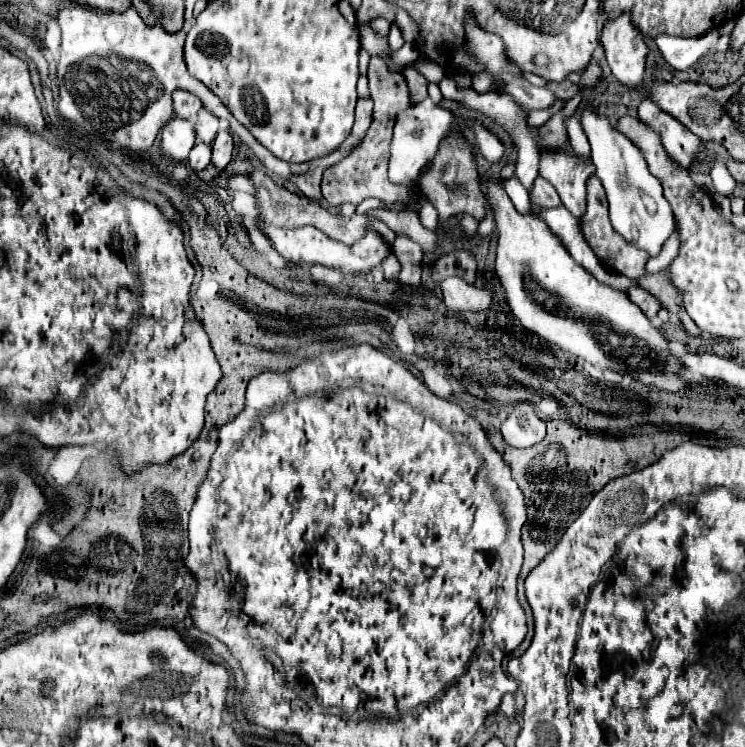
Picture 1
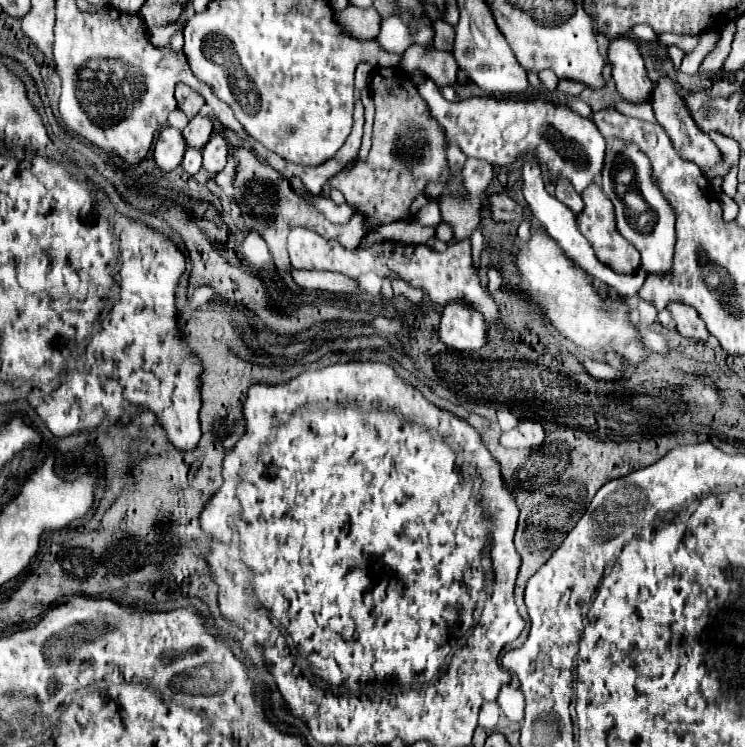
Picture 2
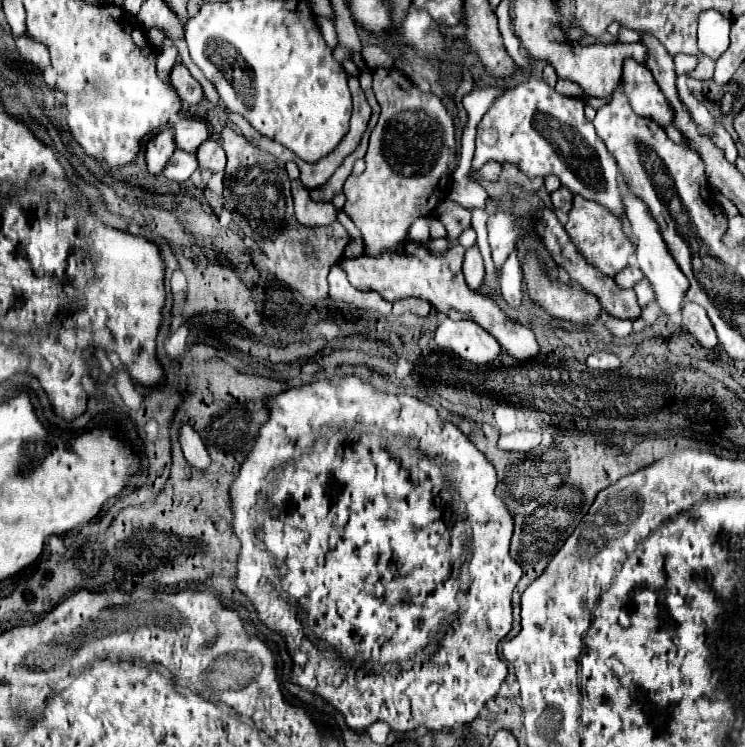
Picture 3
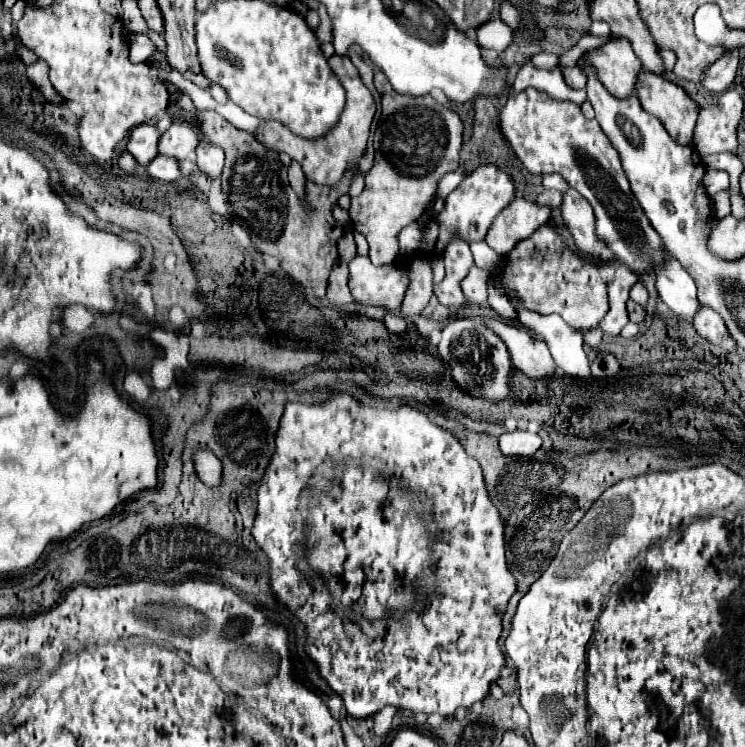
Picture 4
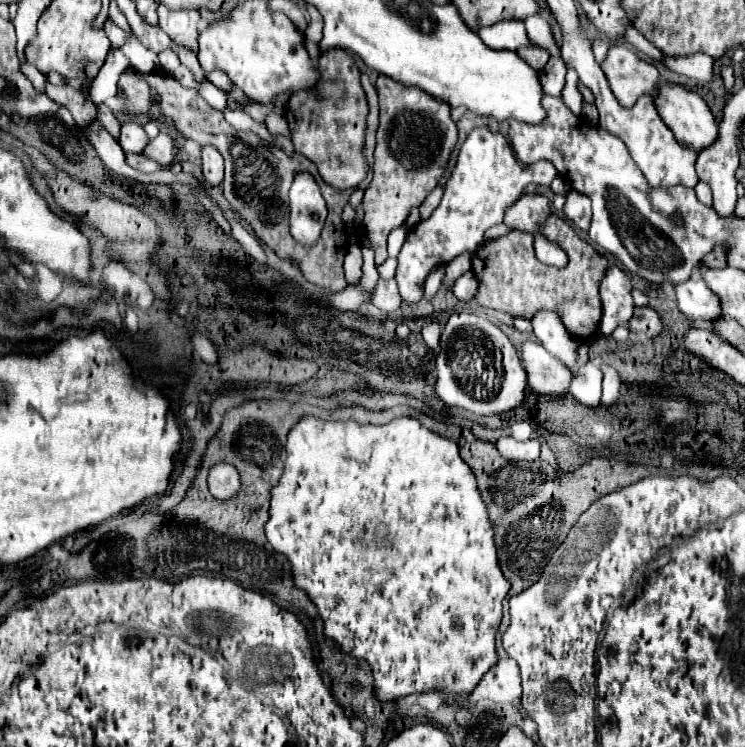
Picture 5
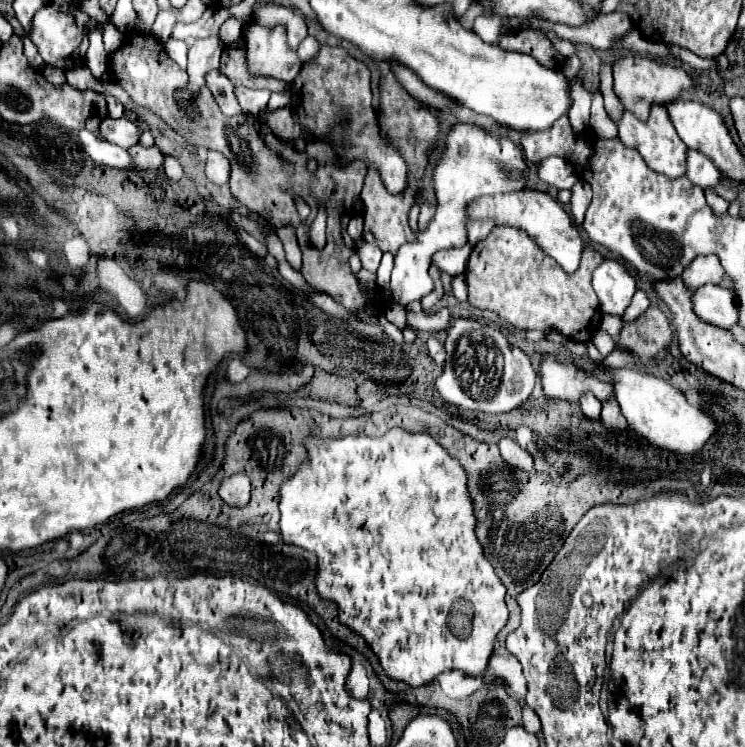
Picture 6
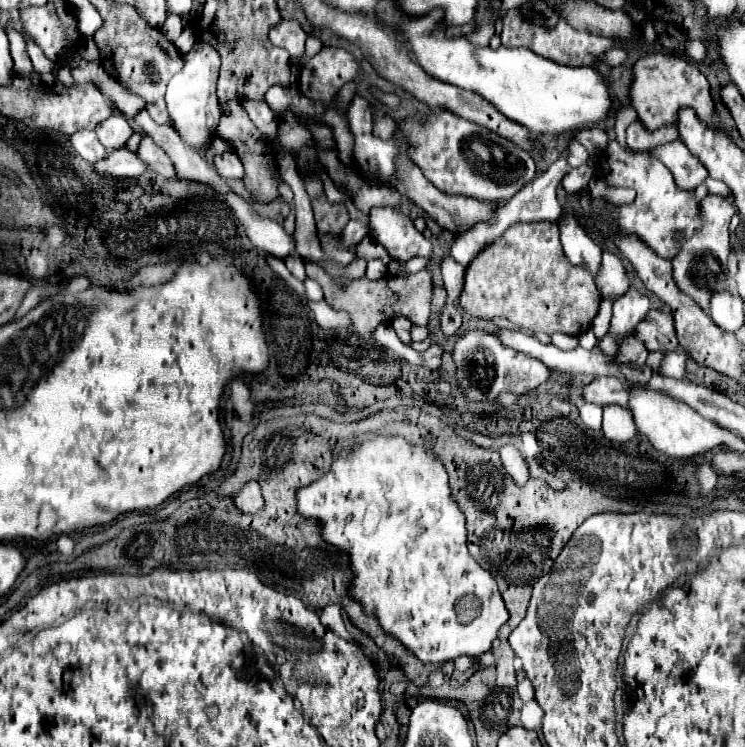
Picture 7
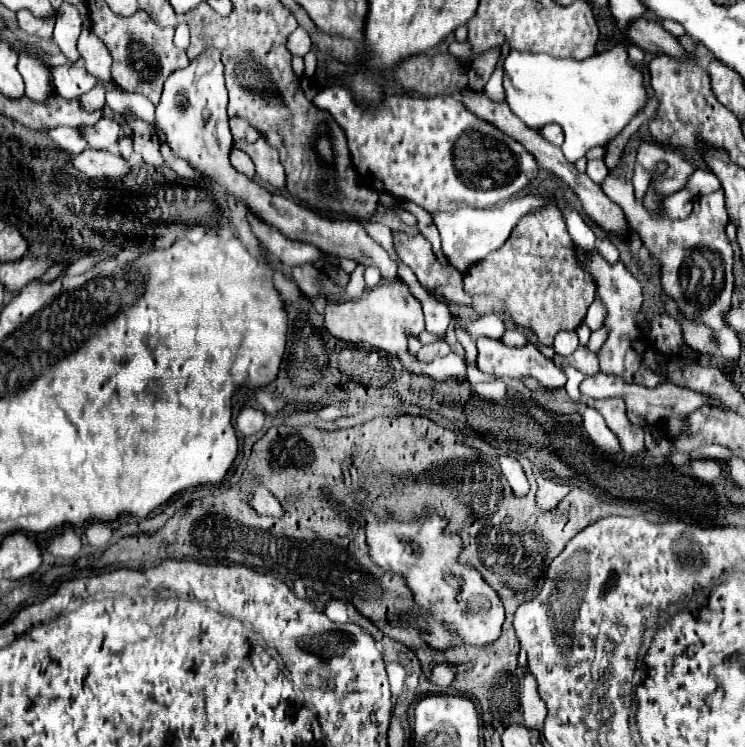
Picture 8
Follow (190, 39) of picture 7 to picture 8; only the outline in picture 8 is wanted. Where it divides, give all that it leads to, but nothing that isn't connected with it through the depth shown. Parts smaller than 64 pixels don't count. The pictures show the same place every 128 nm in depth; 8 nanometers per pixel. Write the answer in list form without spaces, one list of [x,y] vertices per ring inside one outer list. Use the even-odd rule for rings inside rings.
[[[180,24],[180,26],[176,28],[176,36],[174,36],[174,44],[176,44],[178,48],[184,48],[184,50],[186,50],[188,42],[190,42],[190,28],[186,28],[186,24]]]

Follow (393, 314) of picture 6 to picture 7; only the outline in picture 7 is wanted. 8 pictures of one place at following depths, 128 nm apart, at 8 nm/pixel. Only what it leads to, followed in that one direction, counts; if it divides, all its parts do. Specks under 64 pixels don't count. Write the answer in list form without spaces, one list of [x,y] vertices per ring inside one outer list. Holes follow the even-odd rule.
[[[398,316],[394,320],[391,320],[391,322],[391,326],[400,340],[405,344],[409,343],[411,341],[410,329],[412,327],[410,320],[404,318],[404,316]]]

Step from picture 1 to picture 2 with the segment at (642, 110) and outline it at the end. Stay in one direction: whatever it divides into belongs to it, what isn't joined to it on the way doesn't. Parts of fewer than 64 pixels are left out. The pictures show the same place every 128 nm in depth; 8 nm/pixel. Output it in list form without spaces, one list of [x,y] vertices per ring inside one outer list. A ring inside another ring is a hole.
[[[660,76],[660,80],[656,82],[654,88],[654,98],[652,98],[652,108],[656,114],[658,124],[666,130],[666,134],[670,136],[670,140],[674,142],[676,152],[686,158],[692,160],[694,164],[698,164],[700,168],[714,168],[716,164],[722,162],[722,152],[718,150],[718,146],[710,140],[710,136],[706,132],[702,132],[698,128],[698,124],[694,124],[694,118],[690,116],[690,112],[686,112],[686,102],[682,100],[682,96],[678,94],[678,84],[668,78],[668,76]]]

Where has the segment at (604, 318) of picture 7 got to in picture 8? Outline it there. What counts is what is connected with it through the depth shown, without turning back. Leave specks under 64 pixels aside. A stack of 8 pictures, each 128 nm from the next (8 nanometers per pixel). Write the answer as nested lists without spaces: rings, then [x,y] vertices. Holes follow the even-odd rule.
[[[596,298],[596,300],[590,304],[590,308],[588,308],[586,316],[584,316],[584,324],[586,324],[590,330],[598,330],[598,328],[602,328],[602,322],[604,322],[604,306],[602,306],[602,302]]]

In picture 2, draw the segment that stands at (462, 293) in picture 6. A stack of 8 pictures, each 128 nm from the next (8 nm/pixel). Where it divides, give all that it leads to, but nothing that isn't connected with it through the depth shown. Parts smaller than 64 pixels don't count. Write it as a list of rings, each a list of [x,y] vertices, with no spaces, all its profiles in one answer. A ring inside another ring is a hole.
[[[476,230],[476,232],[472,234],[472,264],[474,264],[474,270],[476,270],[476,272],[480,270],[480,254],[482,254],[484,248],[486,248],[484,238],[482,238],[482,234]]]

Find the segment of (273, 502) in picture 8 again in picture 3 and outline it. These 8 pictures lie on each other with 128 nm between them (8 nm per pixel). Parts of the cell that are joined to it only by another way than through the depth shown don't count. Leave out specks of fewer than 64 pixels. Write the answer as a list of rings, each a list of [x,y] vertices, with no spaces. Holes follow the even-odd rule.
[[[184,426],[180,430],[180,444],[182,444],[182,452],[184,452],[188,464],[204,472],[210,464],[210,456],[208,456],[206,446],[202,444],[198,432],[192,426]]]

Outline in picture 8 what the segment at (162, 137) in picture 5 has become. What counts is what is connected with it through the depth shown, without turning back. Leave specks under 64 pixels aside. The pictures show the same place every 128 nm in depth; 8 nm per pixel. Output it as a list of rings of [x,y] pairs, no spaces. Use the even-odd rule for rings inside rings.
[[[92,150],[80,152],[78,156],[70,156],[72,166],[78,172],[84,172],[88,178],[118,178],[130,172],[130,164],[112,152],[106,150]]]

